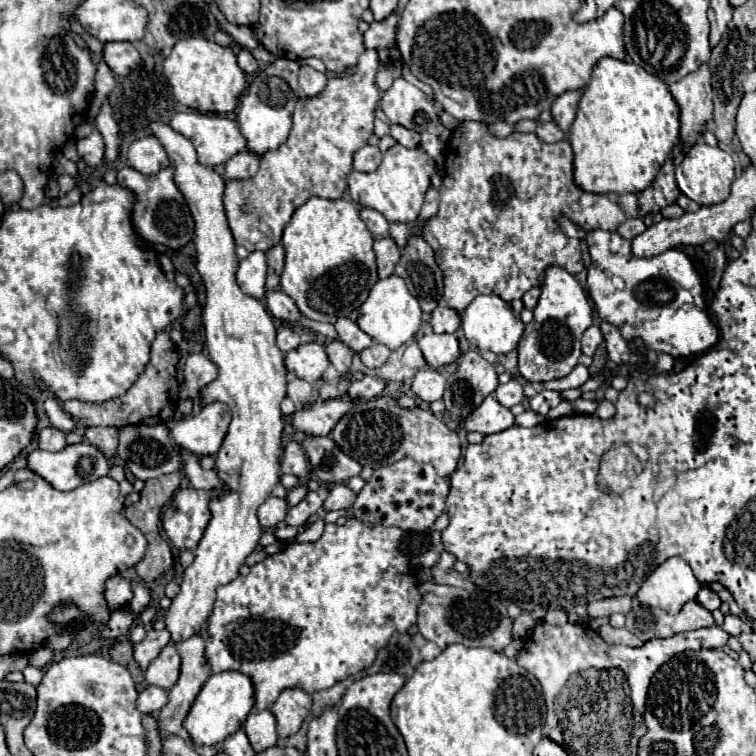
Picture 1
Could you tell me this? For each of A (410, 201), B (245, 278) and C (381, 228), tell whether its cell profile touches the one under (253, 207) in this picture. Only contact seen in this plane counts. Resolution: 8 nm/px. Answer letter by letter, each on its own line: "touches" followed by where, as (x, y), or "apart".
A: touches (346, 181)
B: touches (257, 249)
C: apart

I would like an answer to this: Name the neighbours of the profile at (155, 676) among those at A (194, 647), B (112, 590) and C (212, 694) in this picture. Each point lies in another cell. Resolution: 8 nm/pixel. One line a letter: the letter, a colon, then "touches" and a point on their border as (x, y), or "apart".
A: touches (179, 665)
B: apart
C: apart

